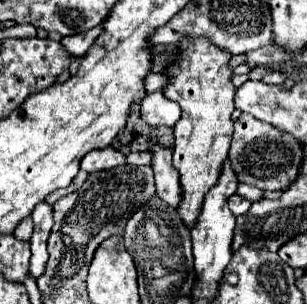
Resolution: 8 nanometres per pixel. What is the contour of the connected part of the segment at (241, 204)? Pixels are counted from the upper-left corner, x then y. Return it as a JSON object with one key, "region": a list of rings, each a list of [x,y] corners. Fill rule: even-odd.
{"region":[[[234,194],[232,198],[230,198],[230,210],[232,210],[232,214],[234,216],[240,216],[240,214],[246,214],[246,210],[250,208],[250,200],[246,200],[246,198],[242,198],[242,196],[238,196],[238,194]]]}

